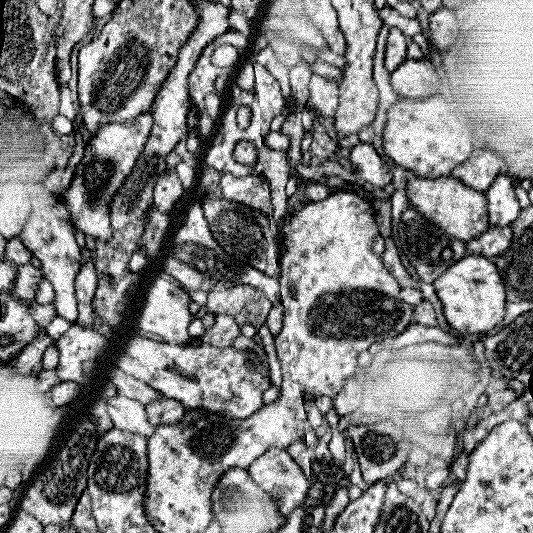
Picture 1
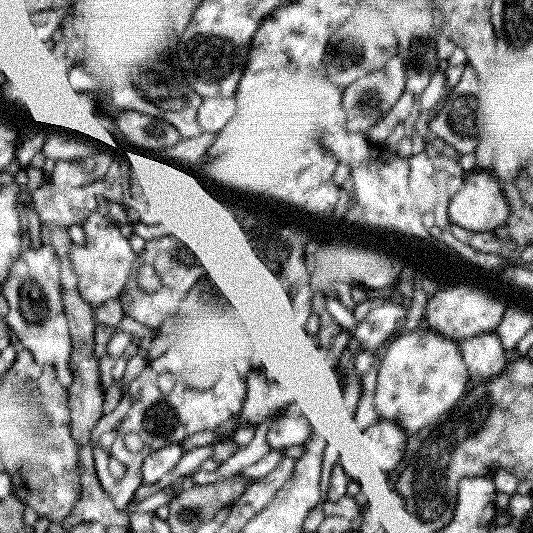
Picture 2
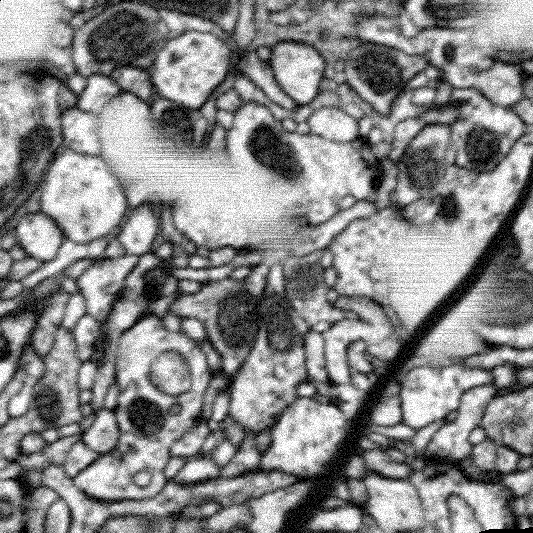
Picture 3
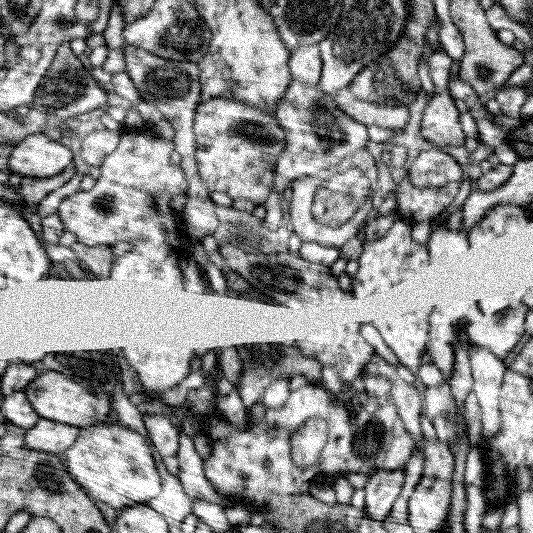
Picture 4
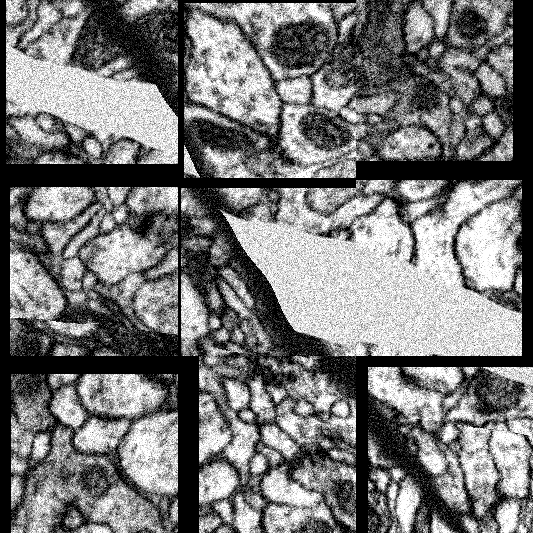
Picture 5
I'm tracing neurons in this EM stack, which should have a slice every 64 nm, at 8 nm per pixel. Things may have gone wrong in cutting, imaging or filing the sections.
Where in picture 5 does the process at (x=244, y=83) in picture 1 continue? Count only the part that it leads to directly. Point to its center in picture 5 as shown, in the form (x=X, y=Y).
(x=411, y=493)

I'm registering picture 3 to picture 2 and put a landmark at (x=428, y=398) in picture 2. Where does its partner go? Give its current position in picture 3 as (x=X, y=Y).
(x=66, y=190)

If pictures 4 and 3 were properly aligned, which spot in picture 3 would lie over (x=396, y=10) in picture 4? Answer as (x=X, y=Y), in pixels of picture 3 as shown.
(x=521, y=322)

